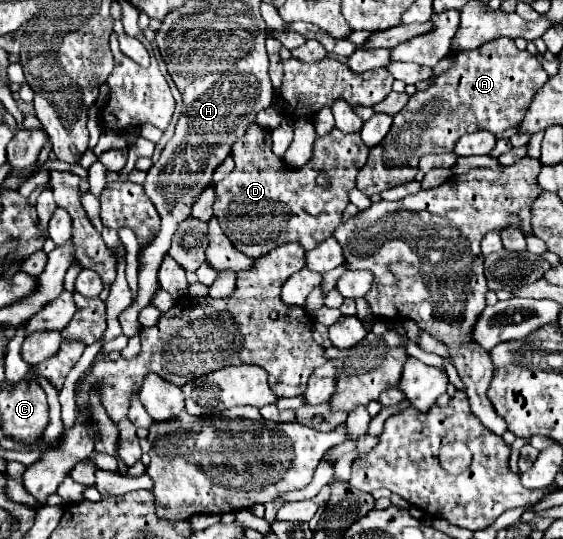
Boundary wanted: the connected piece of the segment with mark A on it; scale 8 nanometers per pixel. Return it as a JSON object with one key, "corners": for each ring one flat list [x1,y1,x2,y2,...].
{"corners":[[497,38,485,42,477,50,457,54,457,62,423,92,409,96,407,106,393,116,393,126,381,142,369,152,363,172,357,176,357,188,367,196,379,194,397,184,409,182,417,174,419,158,425,154,451,152,457,140,475,130,489,130,499,134,511,126,521,124,525,110,535,92,547,80,541,62,527,50,519,50,513,40]]}

